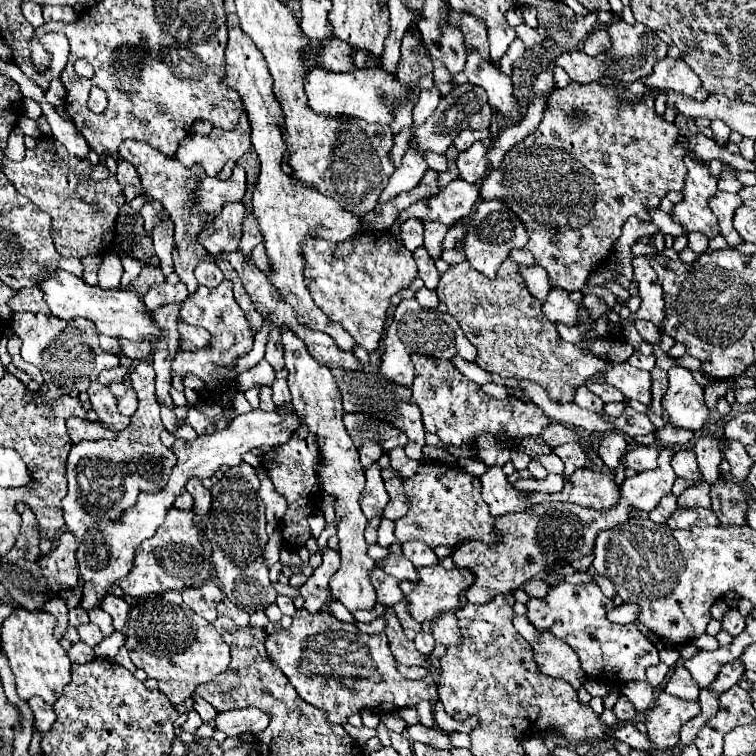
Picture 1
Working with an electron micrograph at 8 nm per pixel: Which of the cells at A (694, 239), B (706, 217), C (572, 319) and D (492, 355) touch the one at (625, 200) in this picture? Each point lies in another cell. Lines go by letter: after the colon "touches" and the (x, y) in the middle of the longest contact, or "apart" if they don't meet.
A: apart
B: touches (685, 170)
C: touches (563, 288)
D: touches (514, 261)

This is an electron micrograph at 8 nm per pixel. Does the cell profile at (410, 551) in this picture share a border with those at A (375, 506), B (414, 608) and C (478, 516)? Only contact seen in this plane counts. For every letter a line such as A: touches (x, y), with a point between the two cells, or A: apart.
A: apart
B: touches (427, 565)
C: touches (419, 542)

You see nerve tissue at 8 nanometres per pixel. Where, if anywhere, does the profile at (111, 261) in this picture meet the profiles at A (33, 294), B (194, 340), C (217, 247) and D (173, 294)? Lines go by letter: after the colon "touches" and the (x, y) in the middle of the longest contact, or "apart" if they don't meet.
A: apart
B: apart
C: apart
D: apart

